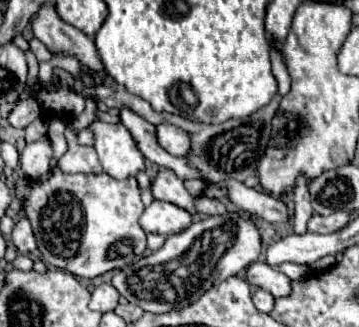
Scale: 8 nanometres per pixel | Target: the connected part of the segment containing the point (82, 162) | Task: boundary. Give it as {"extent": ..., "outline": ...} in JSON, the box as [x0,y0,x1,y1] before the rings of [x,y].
{"extent":[59,128,101,174],"outline":[[[69,128],[65,130],[65,138],[69,144],[69,150],[59,158],[59,168],[63,172],[69,172],[69,174],[85,172],[87,174],[87,172],[101,170],[93,146],[79,146],[77,136]]]}

